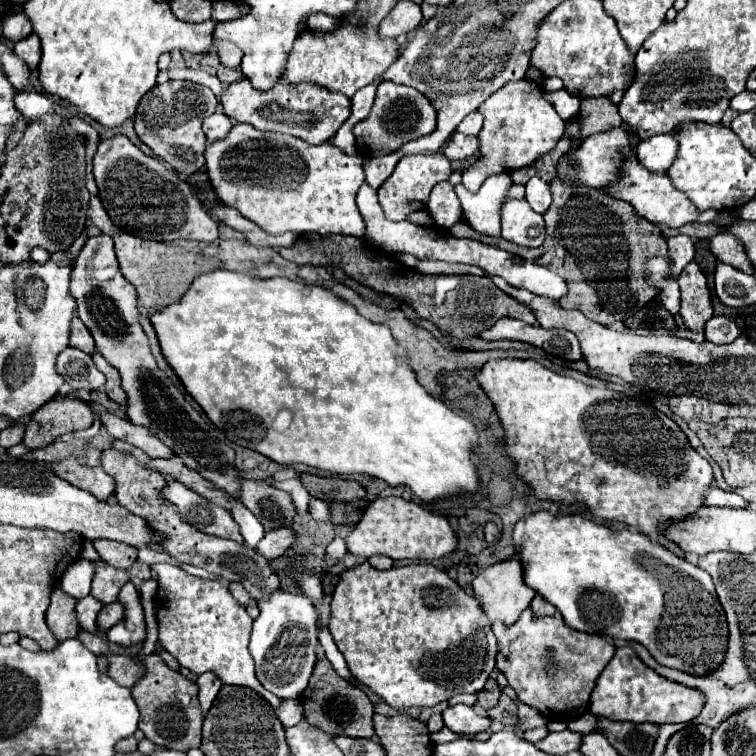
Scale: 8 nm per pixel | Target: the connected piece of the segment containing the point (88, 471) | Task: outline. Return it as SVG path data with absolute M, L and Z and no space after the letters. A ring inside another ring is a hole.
M68 456L68 458L60 460L60 462L54 462L52 470L60 478L64 478L66 482L70 482L72 486L88 490L90 494L94 494L102 502L106 502L114 494L116 482L114 482L112 476L108 476L104 472L102 464L90 466L90 464L82 464L74 456Z

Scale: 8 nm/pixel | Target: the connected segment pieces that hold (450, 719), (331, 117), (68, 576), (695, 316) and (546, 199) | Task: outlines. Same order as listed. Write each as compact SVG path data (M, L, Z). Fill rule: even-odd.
M466 704L448 706L442 712L442 718L444 718L446 728L450 728L452 732L464 734L464 736L472 736L490 726L490 720L482 712L478 714L478 710L474 710L474 706L466 706Z
M242 78L240 82L232 82L228 84L228 88L224 88L220 96L220 104L224 114L228 114L228 118L236 122L250 124L262 132L290 134L310 144L320 144L330 140L350 116L350 98L346 94L332 92L328 88L322 88L318 84L308 84L308 82L290 84L286 80L280 80L276 82L274 88L264 92L264 90L256 90L248 78ZM300 86L304 88L302 100L300 100Z
M76 560L66 568L66 572L60 578L60 588L64 594L80 600L90 594L90 582L92 582L94 566L88 560Z
M690 262L678 276L680 316L688 330L702 332L706 320L712 318L712 302L706 278L696 262Z
M530 178L528 184L526 184L526 200L528 200L528 204L530 204L536 212L544 214L544 212L548 210L550 202L552 202L548 184L542 182L540 178Z

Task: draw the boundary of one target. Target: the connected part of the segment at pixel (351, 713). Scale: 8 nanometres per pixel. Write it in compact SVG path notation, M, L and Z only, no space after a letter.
M320 658L314 666L312 680L304 694L300 696L300 704L304 706L304 718L328 732L330 736L352 736L352 738L372 738L374 736L374 726L372 726L372 716L374 708L368 696L354 686L352 682L344 680L338 676L334 666L328 662L328 658Z

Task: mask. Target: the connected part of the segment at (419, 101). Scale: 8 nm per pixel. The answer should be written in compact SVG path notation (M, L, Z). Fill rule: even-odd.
M384 80L378 86L370 116L360 124L356 124L352 132L356 136L356 146L360 156L374 158L374 156L386 156L390 152L396 152L406 142L428 136L434 130L436 130L436 110L426 100L426 96L420 94L416 88Z

